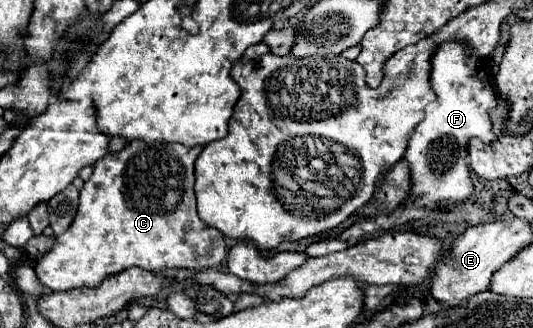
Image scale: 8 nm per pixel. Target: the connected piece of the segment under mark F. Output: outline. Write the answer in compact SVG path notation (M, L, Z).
M447 43L445 47L433 55L431 61L431 85L437 93L437 99L425 107L425 119L415 127L405 159L411 165L411 177L413 177L413 193L417 197L415 205L437 205L441 201L465 201L473 193L473 183L469 177L469 157L467 157L467 141L469 137L479 137L485 143L493 143L493 131L491 131L491 117L489 109L497 105L495 91L489 81L489 75L479 67L479 61L469 57L459 43Z

